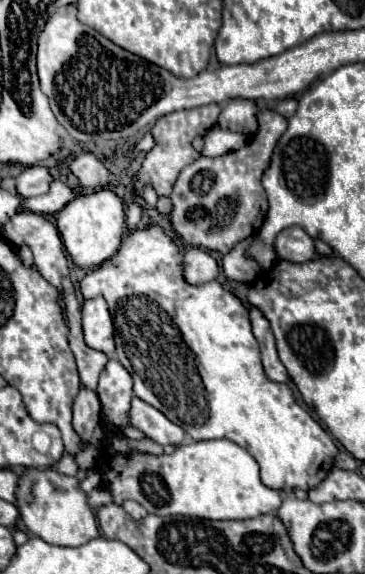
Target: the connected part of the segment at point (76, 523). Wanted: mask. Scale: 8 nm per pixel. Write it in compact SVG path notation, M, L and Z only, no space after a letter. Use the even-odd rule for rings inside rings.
M27 469L17 487L17 509L25 527L51 545L79 547L91 539L99 537L99 527L93 509L87 505L87 495L79 489L79 479L85 471L79 471L77 477L65 477L55 469Z

